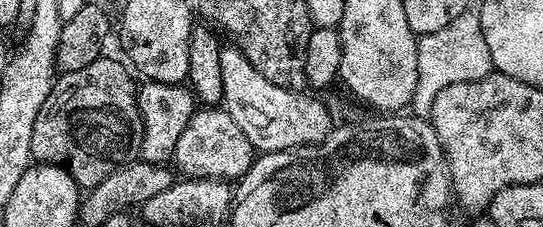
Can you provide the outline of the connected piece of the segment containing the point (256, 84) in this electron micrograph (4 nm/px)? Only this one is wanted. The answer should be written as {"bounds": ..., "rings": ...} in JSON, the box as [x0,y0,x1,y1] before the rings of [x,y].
{"bounds":[219,43,335,154],"rings":[[[229,43],[222,48],[219,55],[221,75],[223,75],[223,107],[239,123],[239,131],[247,135],[254,150],[266,153],[284,154],[286,151],[301,151],[304,145],[316,147],[320,141],[329,138],[335,120],[329,109],[320,101],[320,96],[310,95],[305,91],[284,89],[271,79],[263,79],[251,63],[239,51],[237,46]]]}

